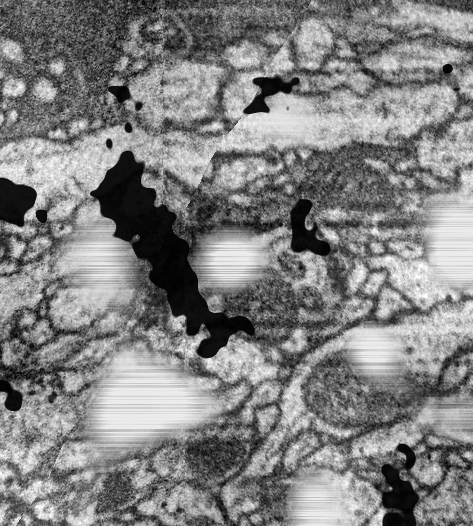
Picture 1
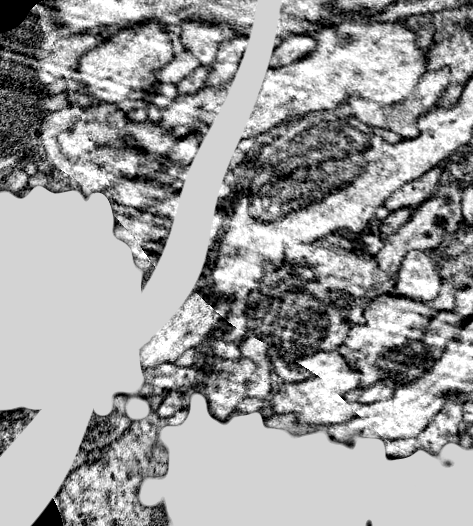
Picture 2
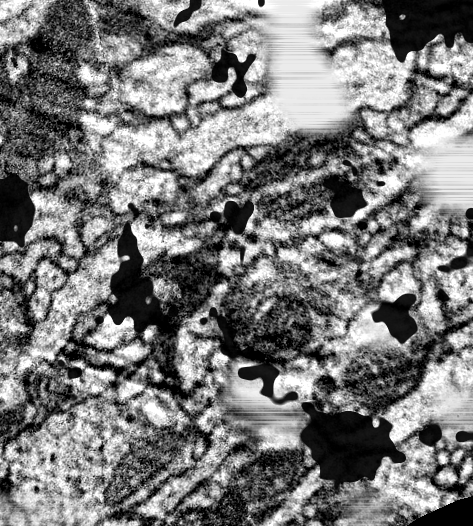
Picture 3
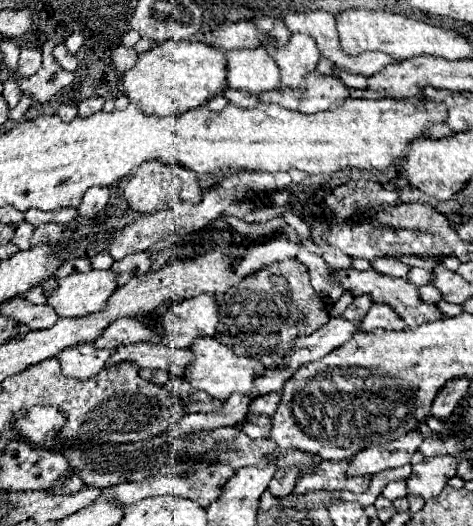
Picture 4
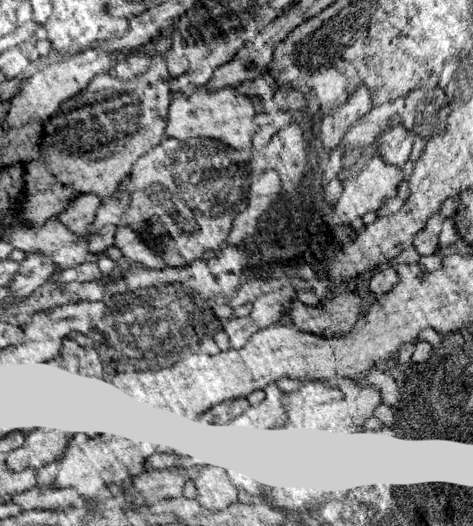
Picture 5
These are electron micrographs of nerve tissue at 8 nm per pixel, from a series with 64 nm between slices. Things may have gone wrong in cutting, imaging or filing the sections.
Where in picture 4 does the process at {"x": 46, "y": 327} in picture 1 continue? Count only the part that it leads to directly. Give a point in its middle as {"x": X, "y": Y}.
{"x": 35, "y": 317}

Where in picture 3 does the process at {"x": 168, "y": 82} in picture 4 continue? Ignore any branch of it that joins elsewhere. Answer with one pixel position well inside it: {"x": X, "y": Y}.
{"x": 154, "y": 87}

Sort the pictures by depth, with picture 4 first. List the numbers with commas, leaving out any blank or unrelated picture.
4, 1, 5, 3, 2

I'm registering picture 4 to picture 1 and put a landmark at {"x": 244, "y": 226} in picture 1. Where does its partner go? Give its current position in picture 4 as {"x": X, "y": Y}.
{"x": 233, "y": 245}

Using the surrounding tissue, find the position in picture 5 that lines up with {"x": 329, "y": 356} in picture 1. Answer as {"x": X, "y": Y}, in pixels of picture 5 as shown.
{"x": 131, "y": 148}

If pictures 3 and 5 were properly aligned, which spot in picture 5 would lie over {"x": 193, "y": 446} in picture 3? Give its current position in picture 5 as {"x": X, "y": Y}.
{"x": 292, "y": 49}

